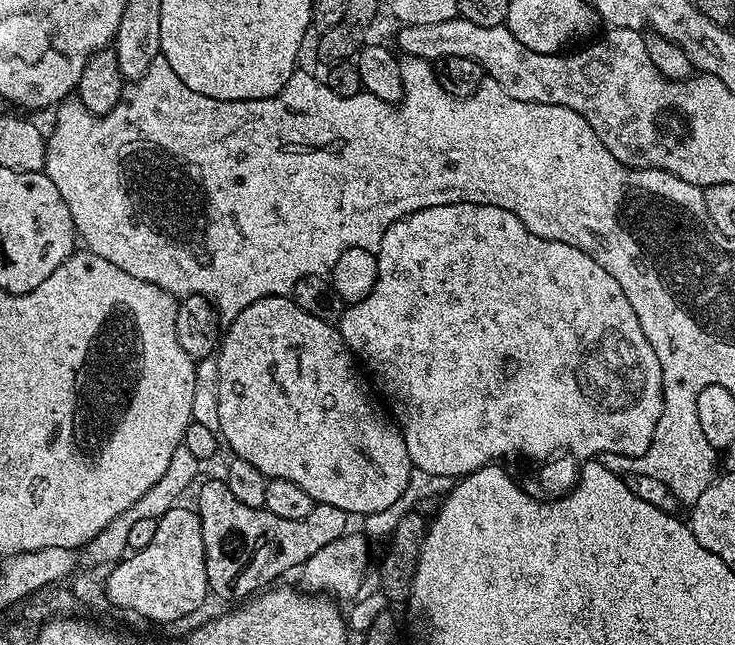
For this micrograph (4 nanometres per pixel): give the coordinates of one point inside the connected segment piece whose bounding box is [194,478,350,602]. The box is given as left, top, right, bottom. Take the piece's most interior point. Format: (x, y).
(246, 548)

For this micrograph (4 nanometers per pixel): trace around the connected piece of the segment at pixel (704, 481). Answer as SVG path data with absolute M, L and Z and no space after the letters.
M670 418L670 422L660 422L656 437L643 456L631 461L631 471L635 474L650 474L658 478L658 482L666 482L666 486L670 486L680 499L681 505L691 506L706 491L706 486L717 479L716 456L718 449L710 446L702 426L696 420Z

